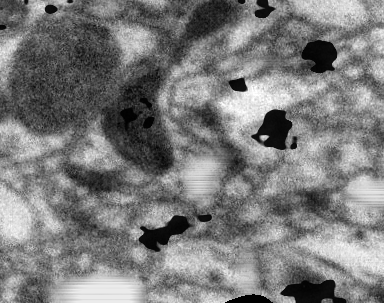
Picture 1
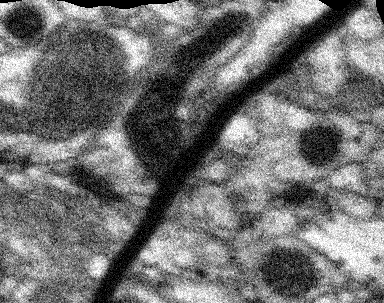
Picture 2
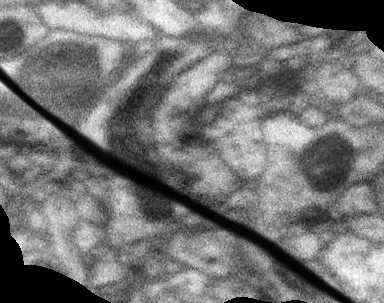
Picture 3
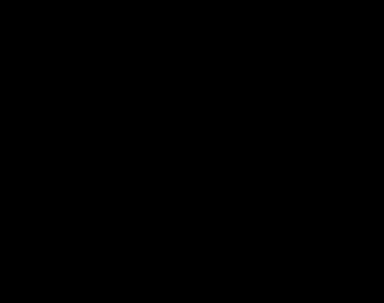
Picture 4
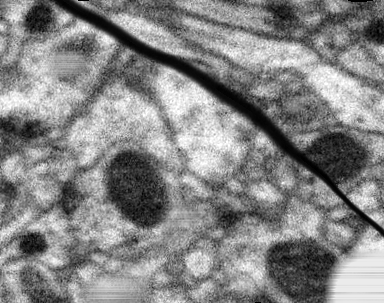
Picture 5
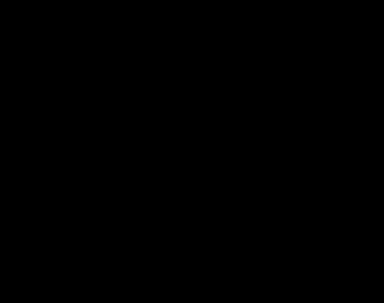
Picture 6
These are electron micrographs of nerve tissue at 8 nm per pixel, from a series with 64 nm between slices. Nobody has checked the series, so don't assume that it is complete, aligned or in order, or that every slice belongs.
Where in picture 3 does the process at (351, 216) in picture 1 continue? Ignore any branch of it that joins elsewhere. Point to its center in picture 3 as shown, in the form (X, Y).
(374, 227)

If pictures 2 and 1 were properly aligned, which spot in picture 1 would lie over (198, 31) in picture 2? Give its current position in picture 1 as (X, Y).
(186, 23)

